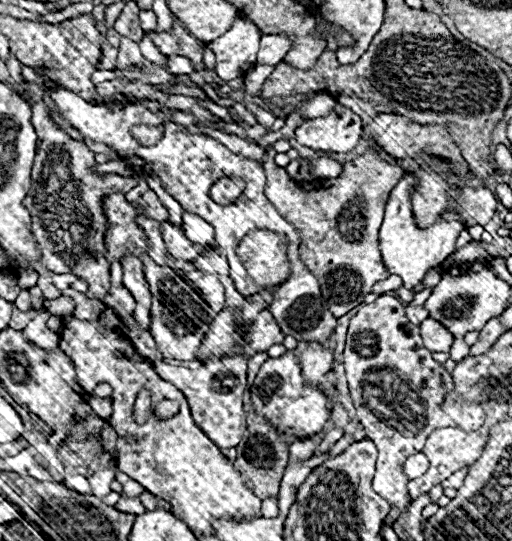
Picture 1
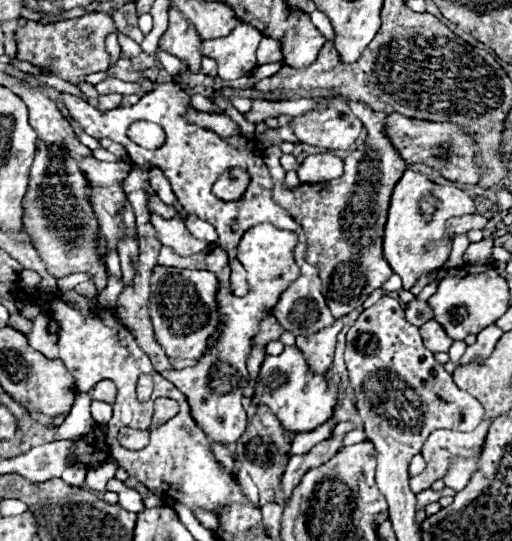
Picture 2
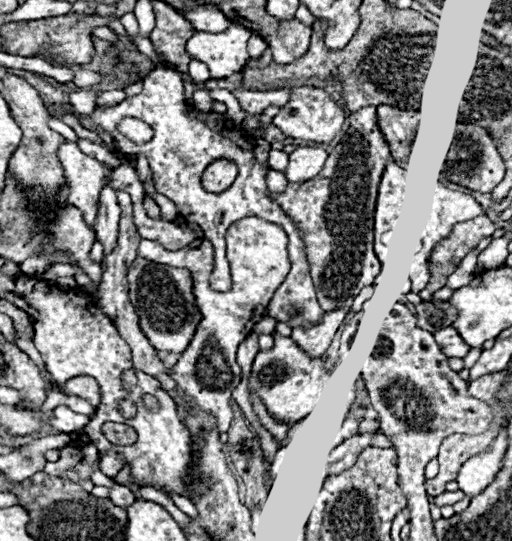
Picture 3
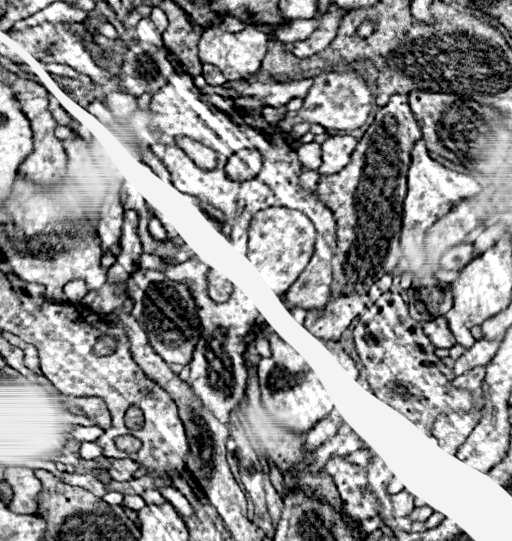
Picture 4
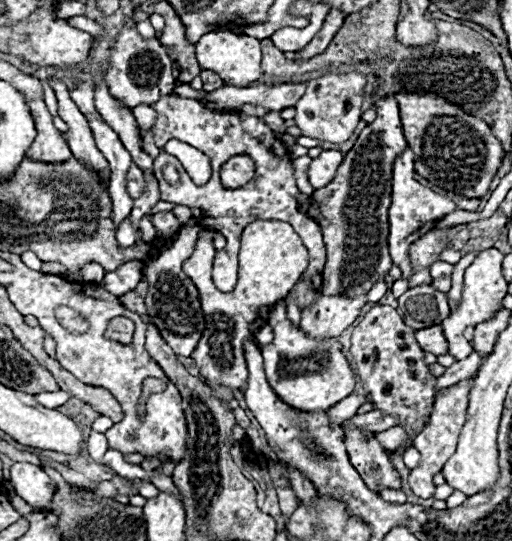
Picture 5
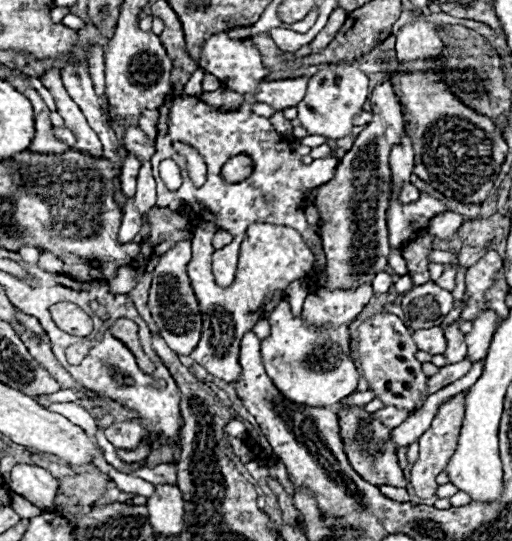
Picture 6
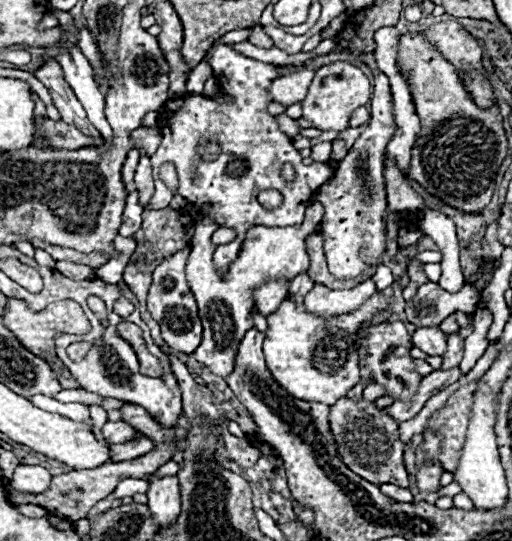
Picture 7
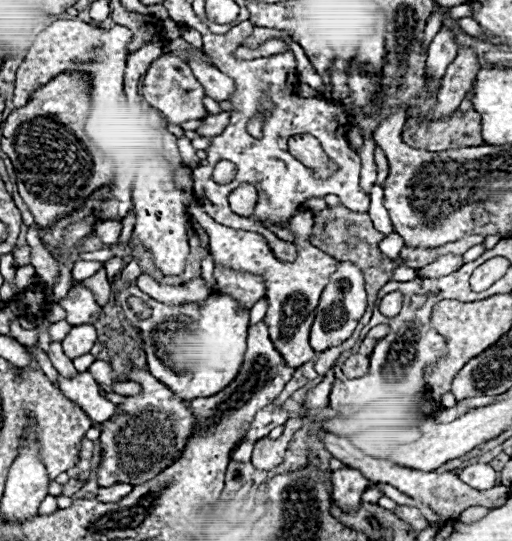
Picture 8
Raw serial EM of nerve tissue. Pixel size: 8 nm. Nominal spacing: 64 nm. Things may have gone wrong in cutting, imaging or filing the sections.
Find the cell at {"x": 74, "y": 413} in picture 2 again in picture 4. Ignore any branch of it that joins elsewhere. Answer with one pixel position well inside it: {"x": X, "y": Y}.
{"x": 88, "y": 434}

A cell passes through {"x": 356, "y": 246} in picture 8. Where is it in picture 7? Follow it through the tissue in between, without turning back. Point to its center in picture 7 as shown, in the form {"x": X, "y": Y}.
{"x": 164, "y": 233}

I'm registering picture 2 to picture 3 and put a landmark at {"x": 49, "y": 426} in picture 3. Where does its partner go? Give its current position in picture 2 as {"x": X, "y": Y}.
{"x": 67, "y": 432}

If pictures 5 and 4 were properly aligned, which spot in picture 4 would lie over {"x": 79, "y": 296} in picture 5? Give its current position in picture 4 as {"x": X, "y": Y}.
{"x": 63, "y": 314}

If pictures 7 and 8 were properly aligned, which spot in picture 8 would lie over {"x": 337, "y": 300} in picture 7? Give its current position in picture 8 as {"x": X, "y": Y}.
{"x": 174, "y": 300}

